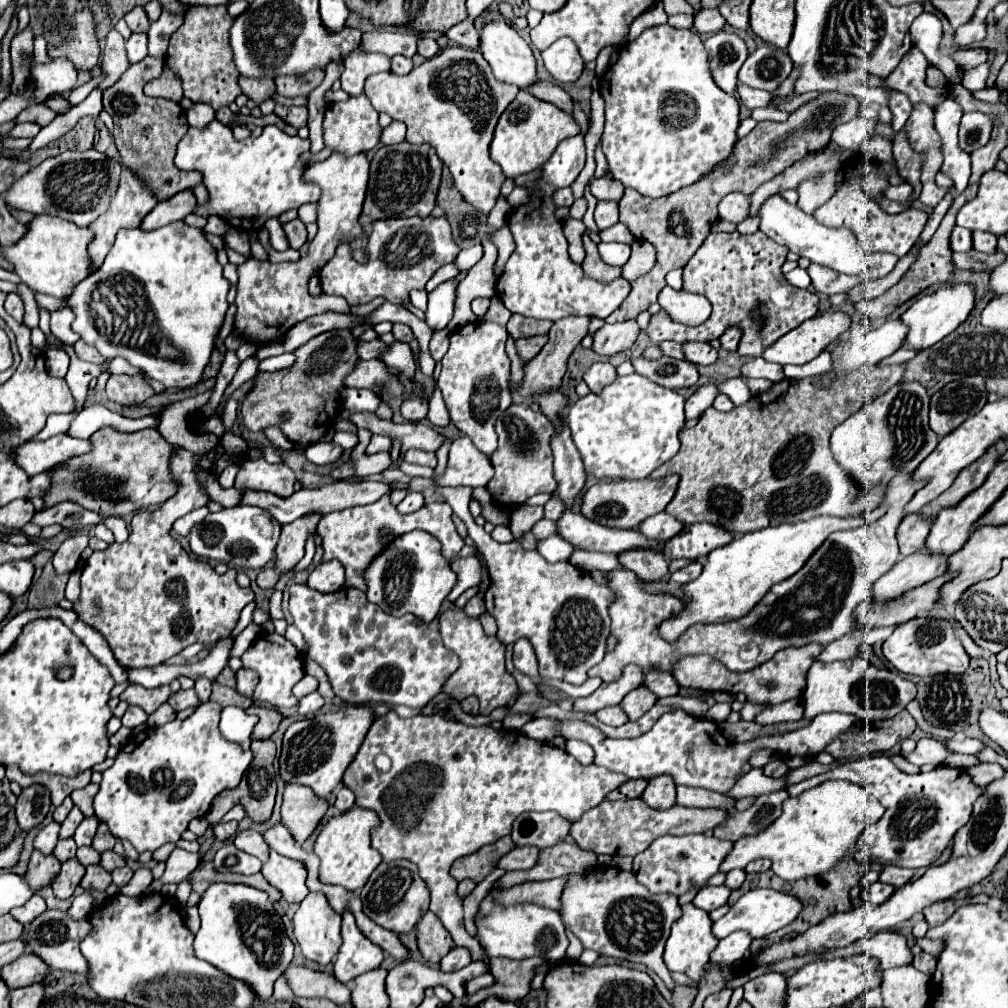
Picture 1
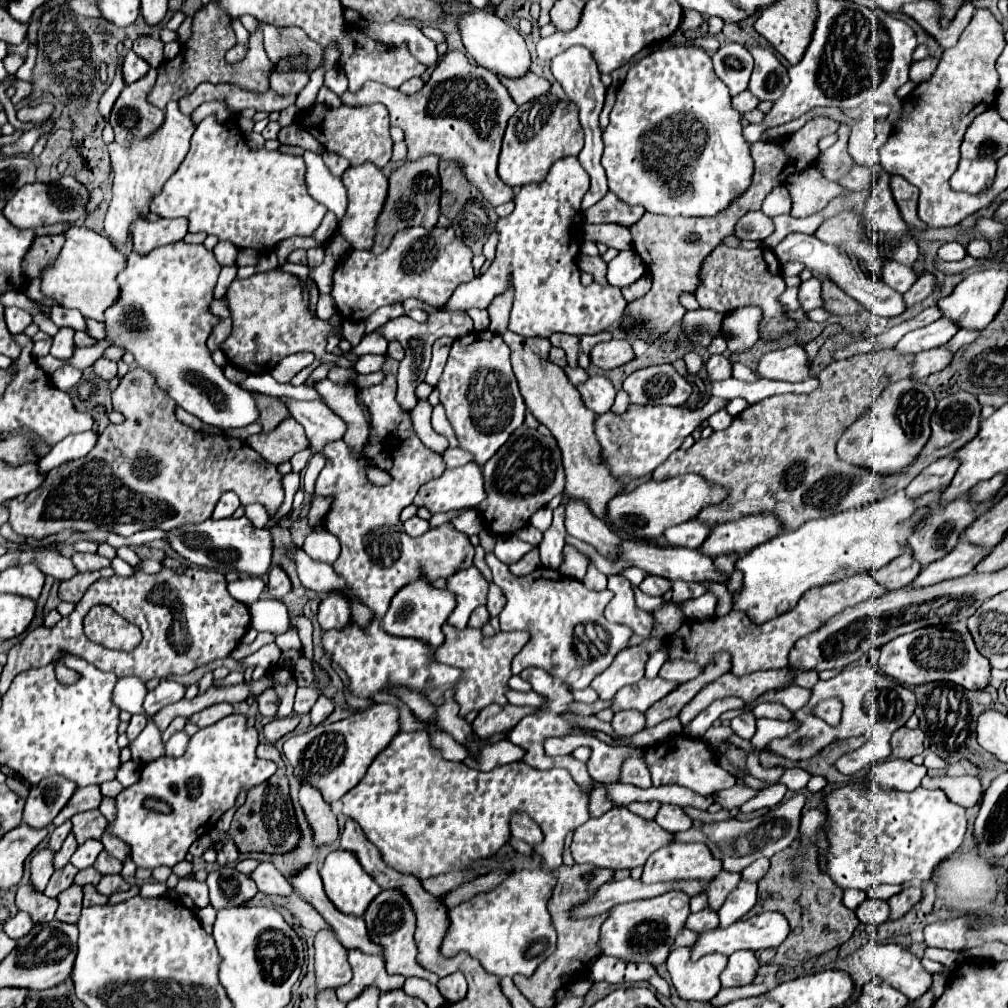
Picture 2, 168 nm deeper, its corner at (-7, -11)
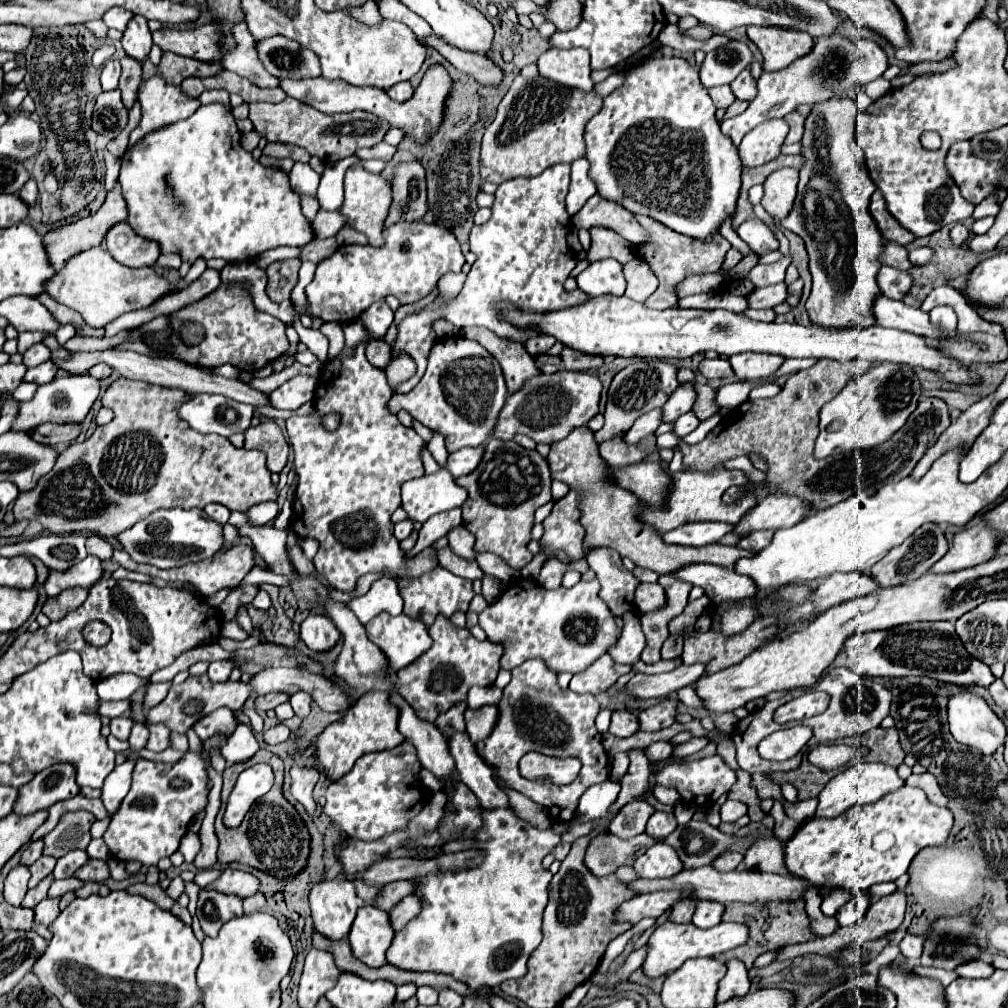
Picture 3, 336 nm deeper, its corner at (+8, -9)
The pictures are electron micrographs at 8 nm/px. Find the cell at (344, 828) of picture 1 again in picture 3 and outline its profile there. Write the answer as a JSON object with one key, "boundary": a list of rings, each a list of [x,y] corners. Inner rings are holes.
{"boundary":[[[342,872],[334,878],[324,878],[320,880],[320,884],[312,886],[310,908],[314,928],[330,940],[348,936],[356,910],[360,906],[364,906],[364,900],[356,896],[354,884],[350,880],[344,880]]]}

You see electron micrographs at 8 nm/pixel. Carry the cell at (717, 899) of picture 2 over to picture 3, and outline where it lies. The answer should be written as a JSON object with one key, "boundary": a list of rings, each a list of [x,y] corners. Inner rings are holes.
{"boundary":[[[680,900],[680,904],[674,904],[670,920],[672,922],[682,922],[682,924],[692,922],[694,910],[696,910],[696,900]]]}

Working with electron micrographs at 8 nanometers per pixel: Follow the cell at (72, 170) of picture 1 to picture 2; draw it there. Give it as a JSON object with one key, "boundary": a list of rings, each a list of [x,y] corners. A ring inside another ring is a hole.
{"boundary":[[[61,176],[57,182],[41,184],[35,182],[31,186],[23,186],[15,192],[11,200],[7,200],[3,208],[3,216],[17,228],[39,228],[55,222],[77,222],[87,216],[87,200],[89,192],[71,176]]]}

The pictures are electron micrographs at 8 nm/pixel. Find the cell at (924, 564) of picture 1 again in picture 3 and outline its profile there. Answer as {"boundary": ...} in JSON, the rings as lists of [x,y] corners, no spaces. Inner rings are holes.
{"boundary":[[[972,524],[954,534],[948,552],[930,568],[934,574],[958,572],[982,564],[994,556],[994,548],[1000,542],[1000,534],[986,524]]]}

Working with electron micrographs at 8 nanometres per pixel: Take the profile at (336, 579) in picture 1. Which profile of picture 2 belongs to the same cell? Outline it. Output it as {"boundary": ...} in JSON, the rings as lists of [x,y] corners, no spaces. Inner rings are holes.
{"boundary":[[[327,594],[319,604],[319,626],[323,632],[327,630],[343,630],[349,622],[349,606],[347,598],[339,598],[339,594]]]}

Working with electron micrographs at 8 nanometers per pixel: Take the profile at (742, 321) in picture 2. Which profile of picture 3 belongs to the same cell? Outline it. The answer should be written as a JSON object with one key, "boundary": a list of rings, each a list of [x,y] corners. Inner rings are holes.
{"boundary":[[[748,308],[744,310],[744,316],[748,316],[750,320],[758,320],[758,322],[772,322],[774,320],[774,310],[754,310],[754,308]]]}

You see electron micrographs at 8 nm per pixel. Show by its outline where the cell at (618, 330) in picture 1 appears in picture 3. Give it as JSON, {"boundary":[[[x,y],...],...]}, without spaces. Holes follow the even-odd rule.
{"boundary":[[[564,348],[560,356],[566,370],[590,370],[590,368],[600,368],[604,364],[602,356],[588,356],[572,348]]]}

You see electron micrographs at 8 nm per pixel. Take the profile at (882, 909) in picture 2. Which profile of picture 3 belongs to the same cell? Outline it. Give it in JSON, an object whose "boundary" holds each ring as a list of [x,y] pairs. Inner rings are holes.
{"boundary":[[[858,892],[858,894],[854,894],[854,896],[838,910],[836,920],[838,920],[840,926],[852,926],[852,924],[856,924],[860,918],[866,916],[868,908],[870,908],[870,900]]]}

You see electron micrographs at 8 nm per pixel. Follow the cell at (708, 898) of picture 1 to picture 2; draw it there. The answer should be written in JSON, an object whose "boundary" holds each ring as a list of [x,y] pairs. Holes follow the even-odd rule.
{"boundary":[[[705,908],[705,910],[697,912],[697,914],[691,914],[687,918],[685,928],[693,930],[693,932],[699,932],[699,938],[695,940],[693,950],[691,950],[691,960],[699,960],[701,956],[713,954],[713,952],[731,956],[737,950],[753,950],[755,952],[755,950],[775,948],[775,946],[779,946],[783,942],[783,938],[787,938],[787,920],[779,912],[763,912],[759,916],[753,916],[753,918],[747,918],[747,920],[739,920],[739,922],[727,926],[727,928],[721,928],[717,914],[713,910]]]}

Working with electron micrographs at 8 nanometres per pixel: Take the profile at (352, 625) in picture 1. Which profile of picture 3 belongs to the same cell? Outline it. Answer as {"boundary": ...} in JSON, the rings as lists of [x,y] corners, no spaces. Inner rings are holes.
{"boundary":[[[454,732],[448,740],[450,754],[456,762],[458,778],[478,796],[484,808],[506,808],[506,792],[492,780],[492,770],[476,756],[476,746],[468,732]]]}

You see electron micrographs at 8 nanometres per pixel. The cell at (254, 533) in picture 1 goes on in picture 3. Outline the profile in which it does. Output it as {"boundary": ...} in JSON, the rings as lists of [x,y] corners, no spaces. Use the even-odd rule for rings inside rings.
{"boundary":[[[170,508],[152,512],[148,518],[140,520],[126,532],[118,534],[124,550],[136,562],[148,562],[156,568],[176,568],[188,562],[200,562],[216,556],[224,548],[222,524],[216,524],[204,510],[184,510]]]}

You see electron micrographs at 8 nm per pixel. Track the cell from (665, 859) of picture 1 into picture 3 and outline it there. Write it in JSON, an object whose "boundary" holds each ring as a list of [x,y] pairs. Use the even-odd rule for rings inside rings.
{"boundary":[[[664,842],[650,846],[634,860],[632,866],[640,878],[672,878],[684,870],[684,864],[678,860],[678,852]]]}

